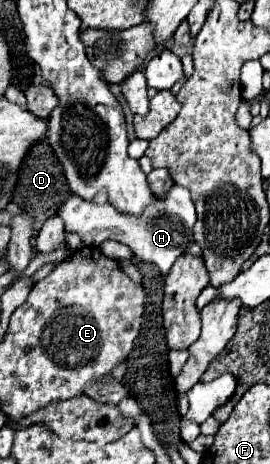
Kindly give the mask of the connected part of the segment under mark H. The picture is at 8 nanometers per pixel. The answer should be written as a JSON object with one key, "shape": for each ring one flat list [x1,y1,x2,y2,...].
{"shape":[[174,184,164,198,154,198,144,208,144,212,138,216,112,208,112,204,108,202,104,192,96,194,94,200,84,200,84,198,72,194,64,202,64,206,60,206,58,216,64,220,64,232,78,234,82,238,84,246,98,248,104,240,122,242,140,260,156,264,162,274,168,274,168,270,172,268,176,258,182,256,184,250,194,242,194,236,192,236,192,228,196,222,194,202,190,198,190,192,178,184]]}

